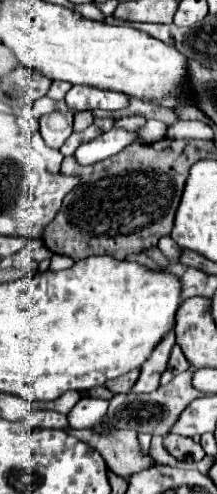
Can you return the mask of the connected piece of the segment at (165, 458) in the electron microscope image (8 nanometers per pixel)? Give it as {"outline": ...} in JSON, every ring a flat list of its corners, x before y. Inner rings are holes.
{"outline":[[154,435,150,443,150,455,157,463,168,465,171,467,182,467,188,469,188,462,179,460,168,453,163,446,163,437]]}

